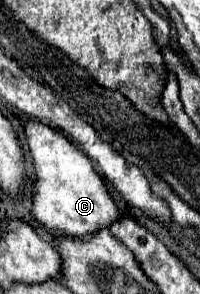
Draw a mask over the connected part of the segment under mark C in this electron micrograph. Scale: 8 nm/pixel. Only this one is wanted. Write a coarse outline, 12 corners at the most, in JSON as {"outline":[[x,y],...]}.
{"outline":[[24,129],[32,213],[86,237],[122,219],[90,159],[62,133]]}

